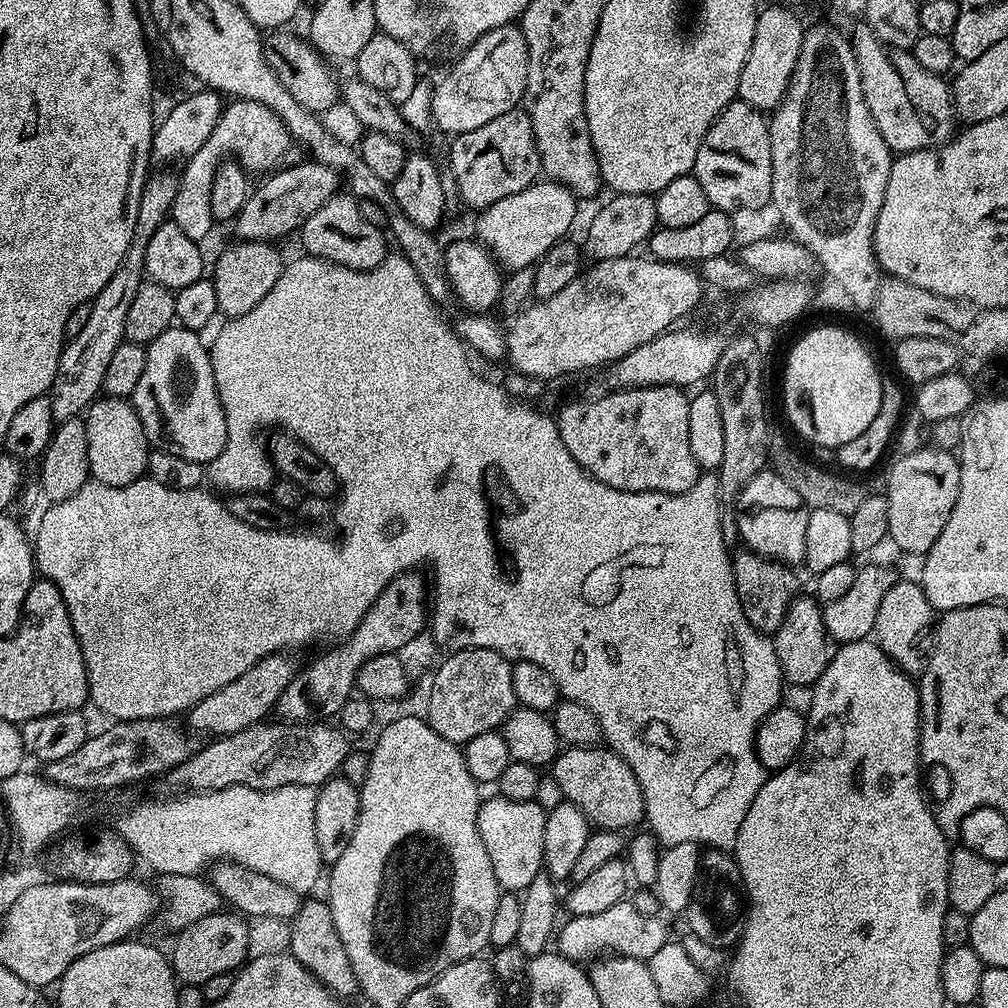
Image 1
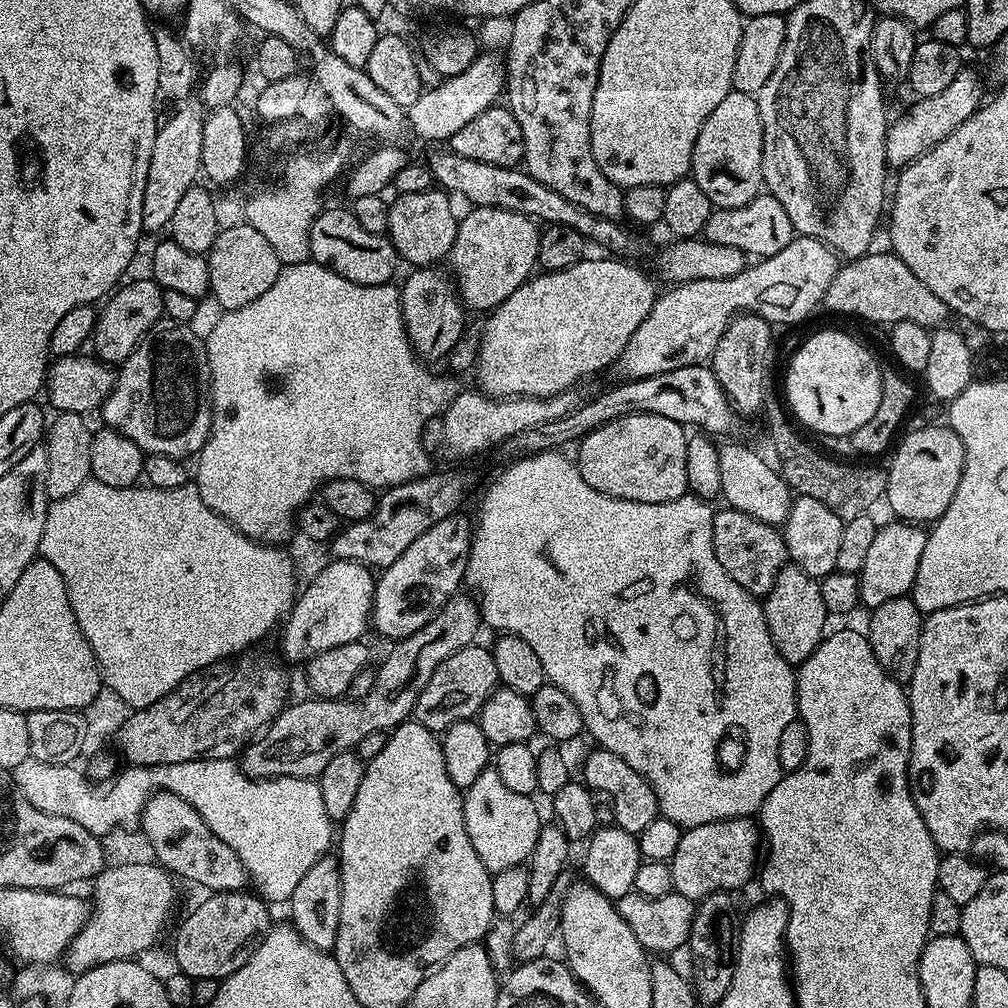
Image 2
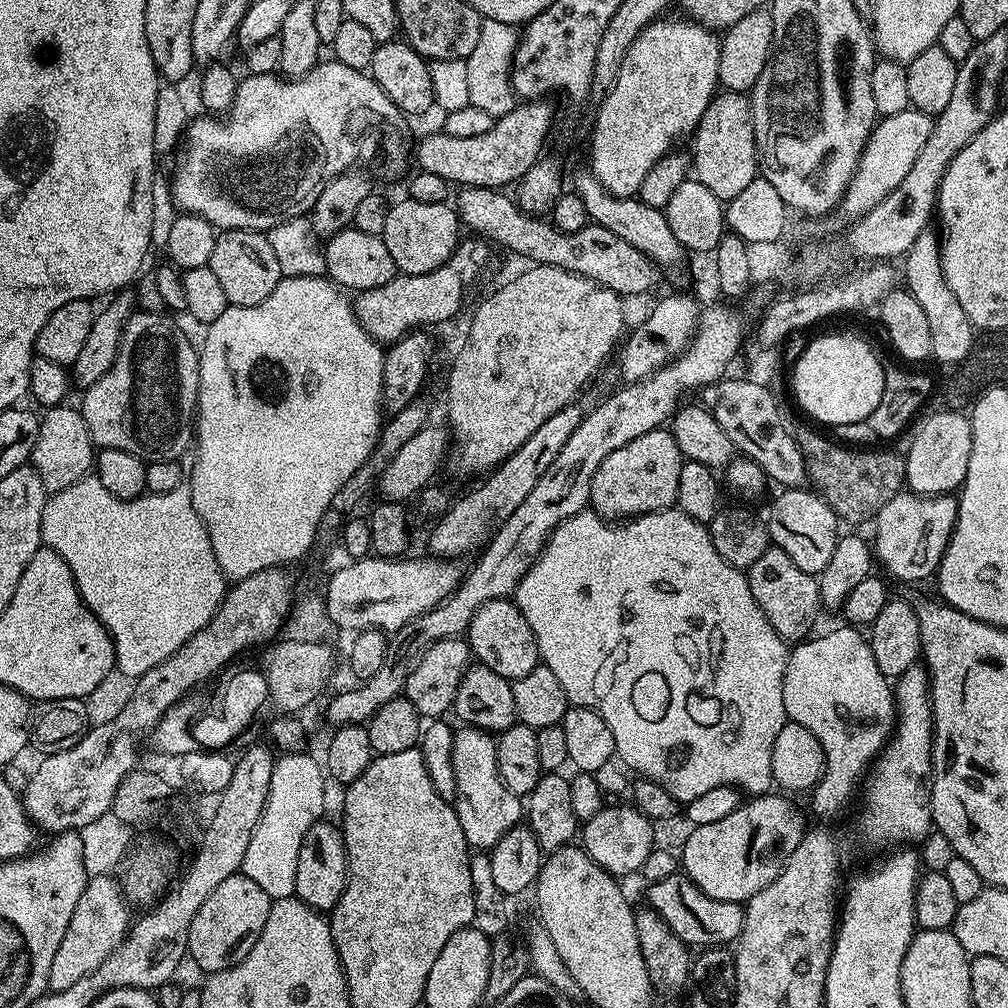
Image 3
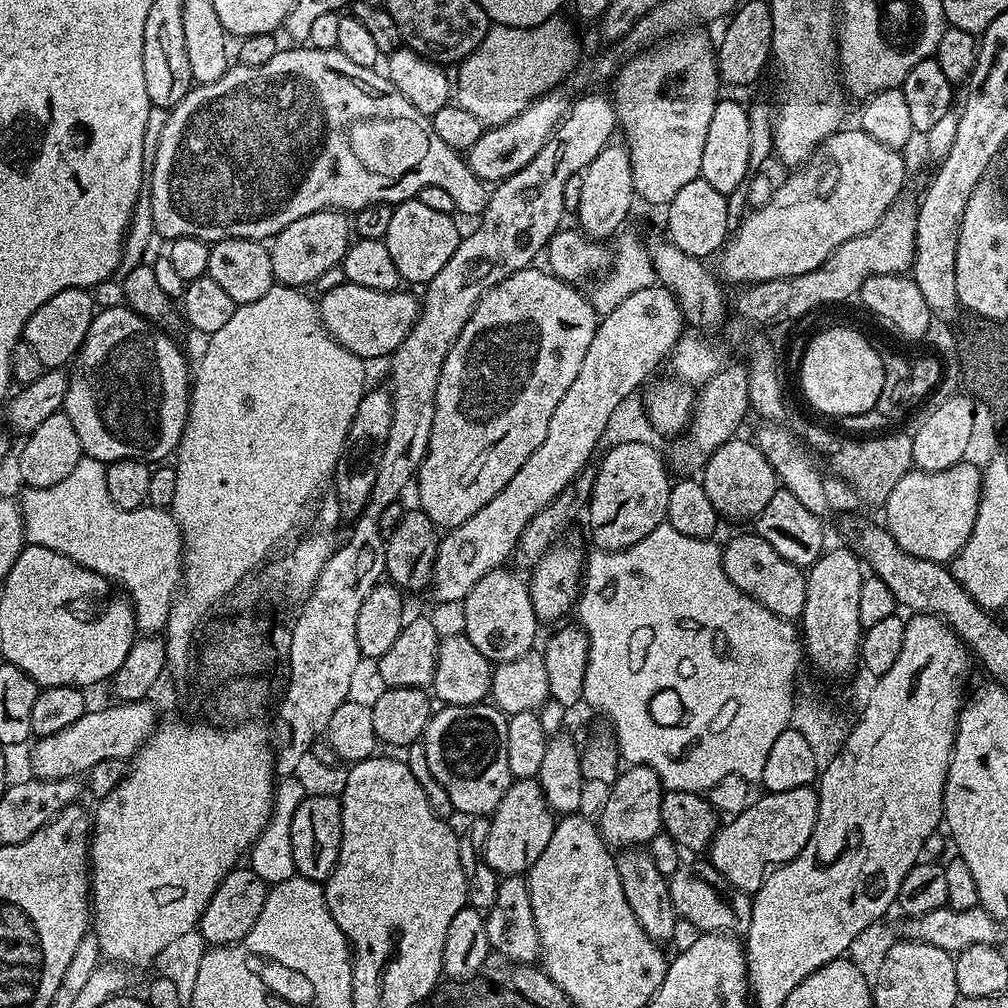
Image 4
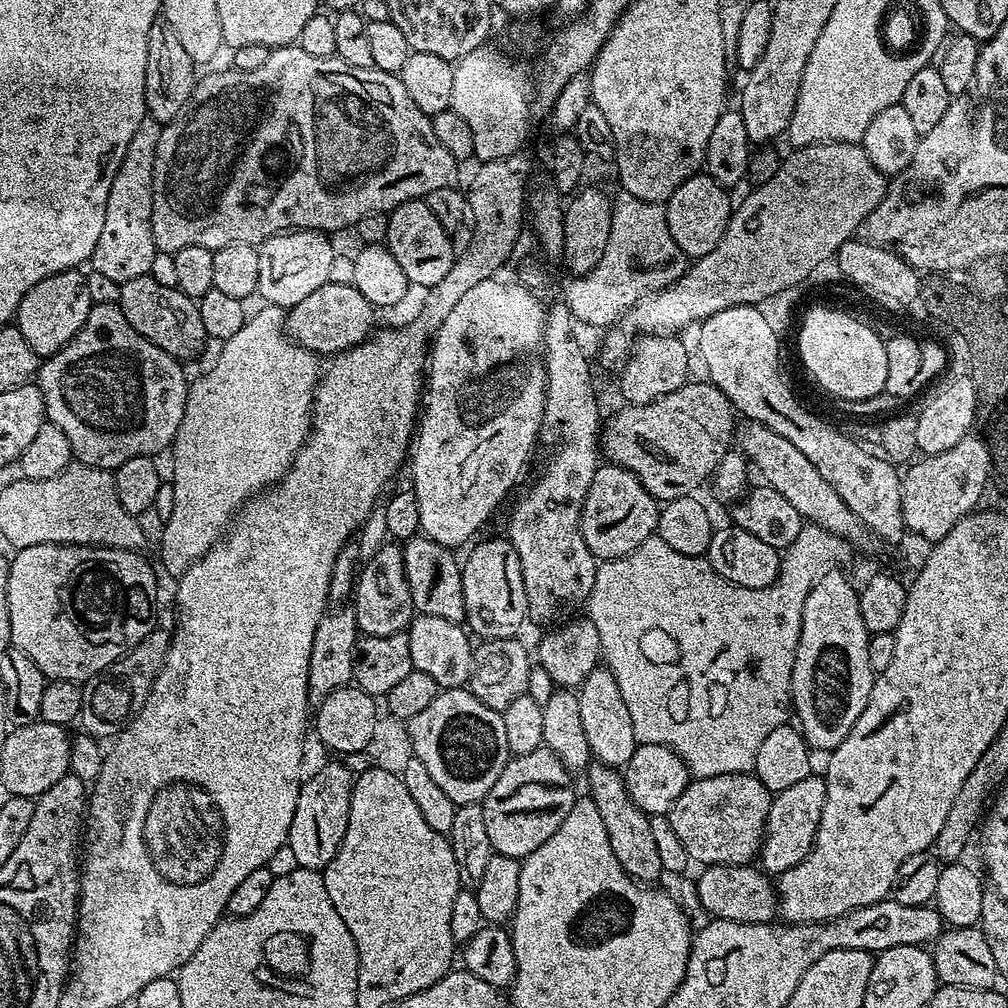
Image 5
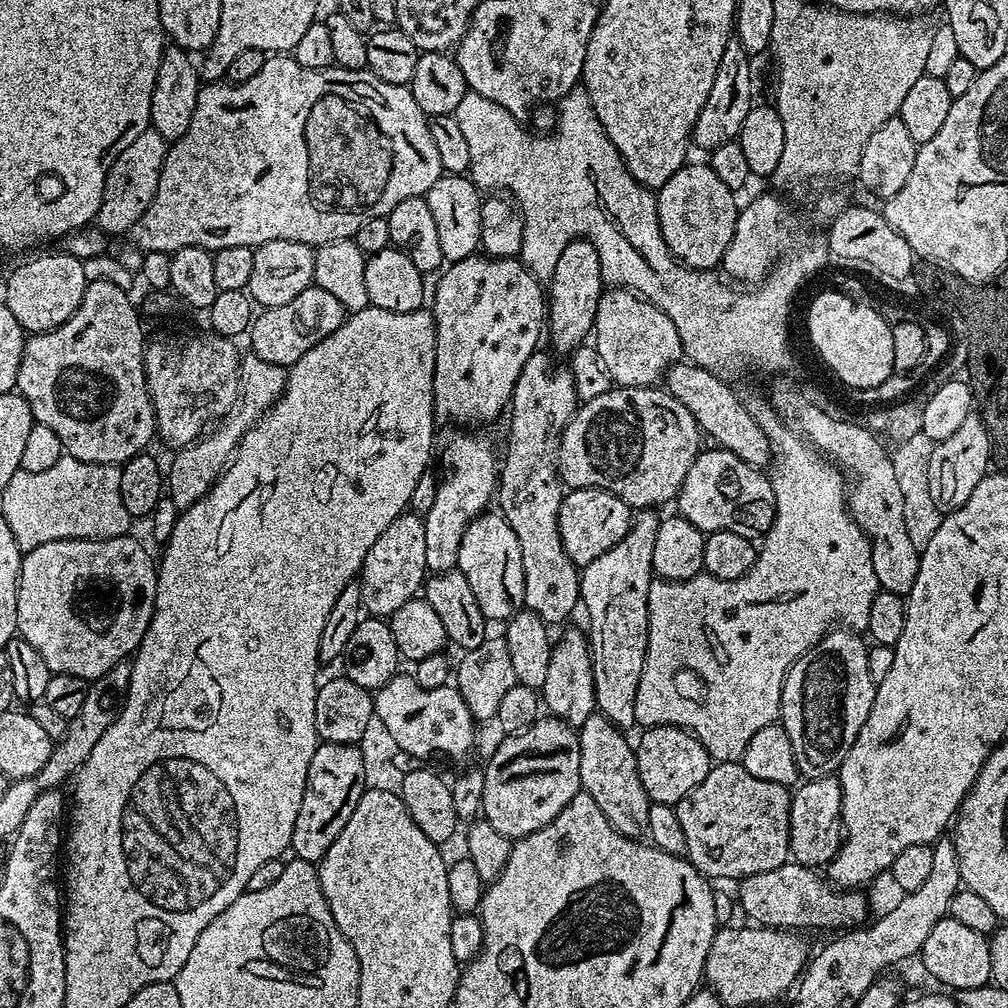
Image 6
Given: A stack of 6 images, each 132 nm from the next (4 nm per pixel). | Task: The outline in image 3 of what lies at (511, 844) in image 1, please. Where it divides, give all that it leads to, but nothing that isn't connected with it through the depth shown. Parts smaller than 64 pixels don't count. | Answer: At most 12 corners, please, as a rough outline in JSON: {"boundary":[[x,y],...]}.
{"boundary":[[454,735],[454,807],[472,850],[490,850],[522,820],[498,774],[496,740]]}

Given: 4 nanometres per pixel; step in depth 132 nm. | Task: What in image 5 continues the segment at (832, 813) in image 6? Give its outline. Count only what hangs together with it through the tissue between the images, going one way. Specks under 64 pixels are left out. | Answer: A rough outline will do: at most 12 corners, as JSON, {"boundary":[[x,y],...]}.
{"boundary":[[820,774],[773,795],[758,857],[765,873],[810,854],[826,806]]}

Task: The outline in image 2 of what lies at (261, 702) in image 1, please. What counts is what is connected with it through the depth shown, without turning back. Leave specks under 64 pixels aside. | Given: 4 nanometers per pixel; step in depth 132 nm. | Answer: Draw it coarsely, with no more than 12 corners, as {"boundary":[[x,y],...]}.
{"boundary":[[329,559],[283,621],[283,659],[303,665],[370,628],[376,580]]}

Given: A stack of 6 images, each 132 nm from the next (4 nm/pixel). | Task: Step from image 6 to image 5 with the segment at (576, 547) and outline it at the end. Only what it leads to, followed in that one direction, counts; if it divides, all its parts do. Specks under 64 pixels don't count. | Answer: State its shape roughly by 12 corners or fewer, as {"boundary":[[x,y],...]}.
{"boundary":[[601,463],[581,507],[597,561],[630,555],[661,505],[633,472]]}

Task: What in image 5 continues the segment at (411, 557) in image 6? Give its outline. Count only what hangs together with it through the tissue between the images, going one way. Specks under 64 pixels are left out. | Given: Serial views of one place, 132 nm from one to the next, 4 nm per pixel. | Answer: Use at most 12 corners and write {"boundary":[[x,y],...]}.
{"boundary":[[385,542],[356,582],[357,629],[403,632],[414,609],[404,550]]}

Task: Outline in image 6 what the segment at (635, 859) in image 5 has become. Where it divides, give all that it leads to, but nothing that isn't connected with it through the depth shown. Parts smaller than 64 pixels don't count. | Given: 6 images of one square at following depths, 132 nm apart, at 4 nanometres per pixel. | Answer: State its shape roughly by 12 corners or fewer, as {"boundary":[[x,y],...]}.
{"boundary":[[593,714],[578,730],[580,787],[624,836],[652,801],[633,741]]}

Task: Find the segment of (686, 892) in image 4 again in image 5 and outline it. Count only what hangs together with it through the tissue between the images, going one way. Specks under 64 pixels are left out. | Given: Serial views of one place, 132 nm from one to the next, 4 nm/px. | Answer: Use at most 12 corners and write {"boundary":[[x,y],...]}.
{"boundary":[[709,864],[696,896],[709,917],[766,924],[778,888],[759,867]]}

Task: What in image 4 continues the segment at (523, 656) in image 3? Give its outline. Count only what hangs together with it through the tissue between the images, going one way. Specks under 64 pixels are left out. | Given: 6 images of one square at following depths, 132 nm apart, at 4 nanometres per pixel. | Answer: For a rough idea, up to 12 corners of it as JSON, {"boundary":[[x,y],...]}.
{"boundary":[[501,566],[462,602],[463,635],[496,664],[533,651],[525,577]]}

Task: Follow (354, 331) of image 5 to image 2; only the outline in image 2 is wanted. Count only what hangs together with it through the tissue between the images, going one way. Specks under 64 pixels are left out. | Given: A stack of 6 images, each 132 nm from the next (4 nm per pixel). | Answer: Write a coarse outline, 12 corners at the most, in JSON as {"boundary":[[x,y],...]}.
{"boundary":[[510,210],[459,217],[446,260],[488,314],[533,275],[541,229]]}

